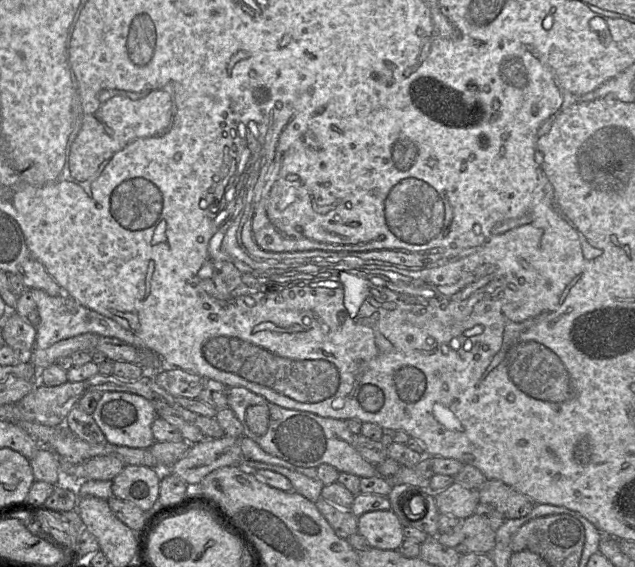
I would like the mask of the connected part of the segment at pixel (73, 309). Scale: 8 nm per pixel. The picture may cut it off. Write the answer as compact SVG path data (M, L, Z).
M29 289L36 302L40 316L39 325L36 328L35 347L45 349L54 343L72 338L85 333L93 333L99 336L118 338L134 347L140 352L140 367L147 373L154 374L156 371L163 369L165 366L163 360L151 349L147 348L144 343L132 332L123 328L116 321L103 316L77 302L71 296L62 293L58 296L51 296L40 289Z

